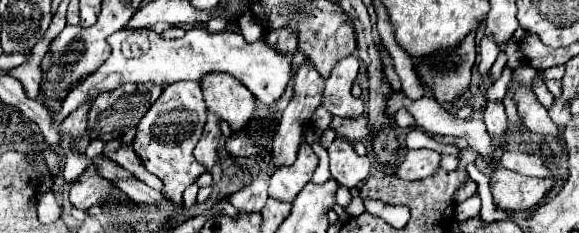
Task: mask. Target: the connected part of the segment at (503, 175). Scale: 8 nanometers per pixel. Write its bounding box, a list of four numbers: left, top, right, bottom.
[490,166,554,212]

